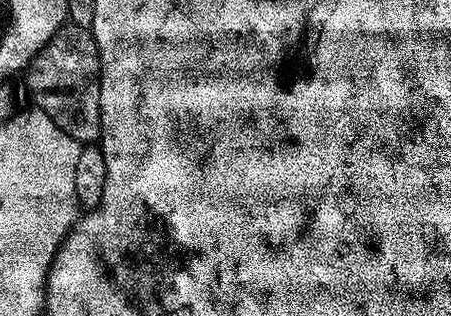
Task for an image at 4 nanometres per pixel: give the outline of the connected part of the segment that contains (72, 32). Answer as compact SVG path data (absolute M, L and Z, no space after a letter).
M64 25L38 51L36 58L24 72L26 87L30 90L33 106L38 107L68 137L83 145L94 145L102 138L100 121L100 76L102 62L98 46L89 30Z

